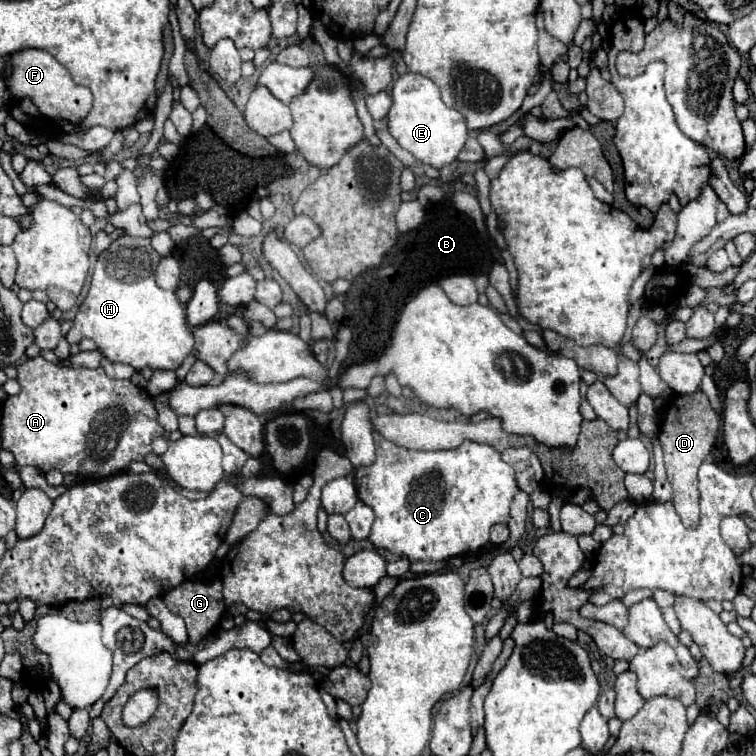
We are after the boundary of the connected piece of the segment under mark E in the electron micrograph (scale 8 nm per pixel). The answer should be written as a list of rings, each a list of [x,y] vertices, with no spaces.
[[[402,74],[392,88],[392,108],[388,112],[388,132],[398,140],[398,144],[408,150],[418,162],[442,168],[452,164],[460,150],[464,148],[464,142],[468,138],[468,126],[466,118],[446,106],[440,98],[440,88],[422,74]]]

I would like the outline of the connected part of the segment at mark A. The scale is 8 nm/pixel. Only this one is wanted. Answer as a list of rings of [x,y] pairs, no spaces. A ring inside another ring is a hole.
[[[40,356],[28,358],[28,360],[22,362],[16,370],[18,370],[16,380],[18,380],[18,384],[20,384],[20,394],[8,396],[6,402],[4,402],[4,406],[2,406],[2,446],[14,454],[14,458],[16,458],[16,462],[18,462],[20,466],[34,466],[34,468],[42,470],[44,474],[46,474],[48,470],[60,470],[62,474],[94,476],[96,480],[100,480],[100,478],[106,478],[106,476],[110,476],[110,474],[122,472],[122,470],[124,470],[130,462],[134,462],[134,460],[144,460],[144,456],[146,456],[148,452],[152,452],[152,448],[150,448],[152,440],[154,440],[156,436],[162,436],[162,434],[164,434],[164,428],[162,428],[160,422],[158,422],[158,412],[156,412],[156,408],[154,408],[152,396],[150,396],[146,390],[134,386],[130,380],[112,380],[112,378],[108,378],[108,376],[104,374],[102,368],[96,368],[96,370],[90,370],[90,368],[64,368],[64,366],[58,366],[58,364],[46,362],[46,360],[40,358]]]

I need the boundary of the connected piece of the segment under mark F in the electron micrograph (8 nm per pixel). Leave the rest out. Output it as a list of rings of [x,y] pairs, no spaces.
[[[22,50],[12,54],[12,76],[6,88],[6,100],[14,98],[30,98],[38,110],[52,120],[64,120],[70,124],[80,124],[92,108],[92,92],[90,88],[76,84],[70,72],[48,52],[44,50]]]

